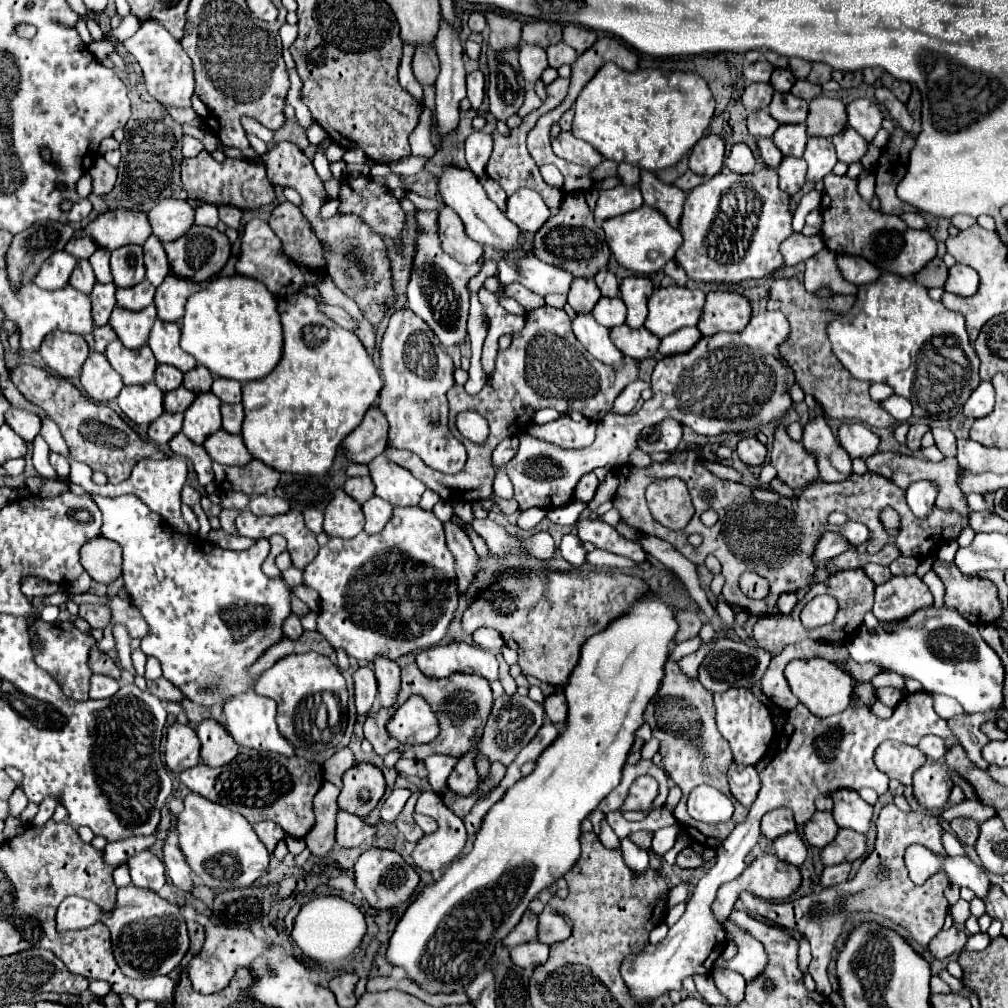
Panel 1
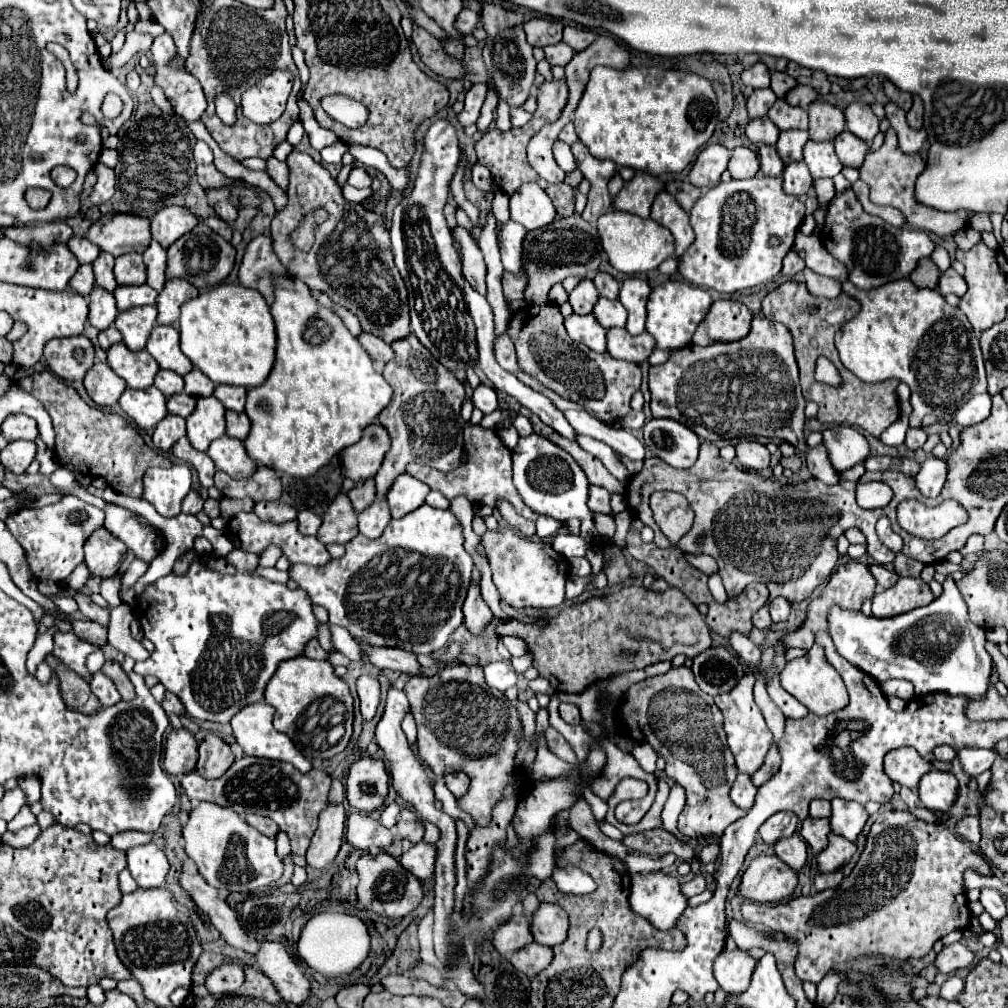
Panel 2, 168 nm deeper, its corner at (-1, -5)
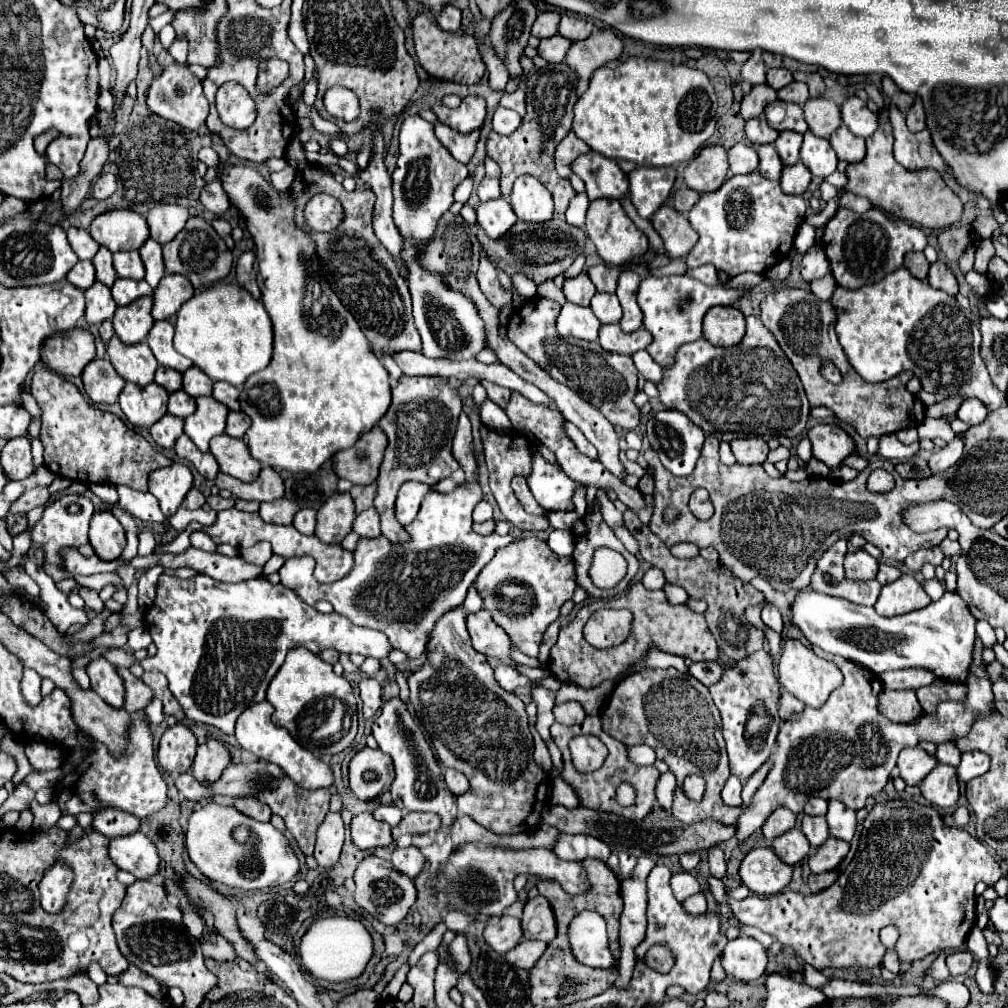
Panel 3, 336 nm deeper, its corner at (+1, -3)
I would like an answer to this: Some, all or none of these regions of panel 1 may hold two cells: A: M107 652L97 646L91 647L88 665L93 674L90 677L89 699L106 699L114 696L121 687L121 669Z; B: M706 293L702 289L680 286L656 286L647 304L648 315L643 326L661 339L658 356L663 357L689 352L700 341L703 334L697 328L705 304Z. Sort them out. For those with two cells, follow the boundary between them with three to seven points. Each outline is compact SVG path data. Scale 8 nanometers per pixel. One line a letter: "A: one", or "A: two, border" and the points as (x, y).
A: two, border (93, 673), (104, 673), (119, 681)
B: two, border (696, 325), (684, 325), (660, 338)

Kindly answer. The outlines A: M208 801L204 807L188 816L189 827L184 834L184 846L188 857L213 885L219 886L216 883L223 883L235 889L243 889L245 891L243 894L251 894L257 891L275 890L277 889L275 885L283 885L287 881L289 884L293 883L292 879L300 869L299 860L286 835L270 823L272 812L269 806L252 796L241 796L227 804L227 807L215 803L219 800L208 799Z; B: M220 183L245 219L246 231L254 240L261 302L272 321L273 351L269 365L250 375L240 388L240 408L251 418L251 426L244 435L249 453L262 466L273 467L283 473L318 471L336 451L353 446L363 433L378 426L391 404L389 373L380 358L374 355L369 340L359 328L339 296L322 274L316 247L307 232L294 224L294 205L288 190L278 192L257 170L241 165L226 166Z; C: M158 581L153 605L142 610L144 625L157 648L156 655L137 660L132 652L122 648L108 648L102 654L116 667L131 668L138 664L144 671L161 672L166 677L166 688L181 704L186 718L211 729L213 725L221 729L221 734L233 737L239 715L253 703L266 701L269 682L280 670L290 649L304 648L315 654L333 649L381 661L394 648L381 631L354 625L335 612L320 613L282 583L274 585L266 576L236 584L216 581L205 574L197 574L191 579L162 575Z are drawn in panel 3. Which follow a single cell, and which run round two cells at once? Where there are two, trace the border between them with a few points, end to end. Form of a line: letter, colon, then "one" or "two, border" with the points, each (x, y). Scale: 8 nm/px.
A: two, border (229, 804), (245, 815), (262, 822), (269, 822)
B: one
C: one

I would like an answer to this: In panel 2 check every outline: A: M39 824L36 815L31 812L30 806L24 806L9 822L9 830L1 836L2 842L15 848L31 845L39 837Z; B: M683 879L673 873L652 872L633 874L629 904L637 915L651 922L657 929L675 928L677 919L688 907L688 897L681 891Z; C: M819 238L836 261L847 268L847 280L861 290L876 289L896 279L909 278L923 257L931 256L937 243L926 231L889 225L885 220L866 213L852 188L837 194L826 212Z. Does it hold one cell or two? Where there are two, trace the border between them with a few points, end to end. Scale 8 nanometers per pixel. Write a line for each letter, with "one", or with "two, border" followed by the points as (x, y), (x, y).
A: two, border (35, 822), (18, 829), (9, 830)
B: one
C: one

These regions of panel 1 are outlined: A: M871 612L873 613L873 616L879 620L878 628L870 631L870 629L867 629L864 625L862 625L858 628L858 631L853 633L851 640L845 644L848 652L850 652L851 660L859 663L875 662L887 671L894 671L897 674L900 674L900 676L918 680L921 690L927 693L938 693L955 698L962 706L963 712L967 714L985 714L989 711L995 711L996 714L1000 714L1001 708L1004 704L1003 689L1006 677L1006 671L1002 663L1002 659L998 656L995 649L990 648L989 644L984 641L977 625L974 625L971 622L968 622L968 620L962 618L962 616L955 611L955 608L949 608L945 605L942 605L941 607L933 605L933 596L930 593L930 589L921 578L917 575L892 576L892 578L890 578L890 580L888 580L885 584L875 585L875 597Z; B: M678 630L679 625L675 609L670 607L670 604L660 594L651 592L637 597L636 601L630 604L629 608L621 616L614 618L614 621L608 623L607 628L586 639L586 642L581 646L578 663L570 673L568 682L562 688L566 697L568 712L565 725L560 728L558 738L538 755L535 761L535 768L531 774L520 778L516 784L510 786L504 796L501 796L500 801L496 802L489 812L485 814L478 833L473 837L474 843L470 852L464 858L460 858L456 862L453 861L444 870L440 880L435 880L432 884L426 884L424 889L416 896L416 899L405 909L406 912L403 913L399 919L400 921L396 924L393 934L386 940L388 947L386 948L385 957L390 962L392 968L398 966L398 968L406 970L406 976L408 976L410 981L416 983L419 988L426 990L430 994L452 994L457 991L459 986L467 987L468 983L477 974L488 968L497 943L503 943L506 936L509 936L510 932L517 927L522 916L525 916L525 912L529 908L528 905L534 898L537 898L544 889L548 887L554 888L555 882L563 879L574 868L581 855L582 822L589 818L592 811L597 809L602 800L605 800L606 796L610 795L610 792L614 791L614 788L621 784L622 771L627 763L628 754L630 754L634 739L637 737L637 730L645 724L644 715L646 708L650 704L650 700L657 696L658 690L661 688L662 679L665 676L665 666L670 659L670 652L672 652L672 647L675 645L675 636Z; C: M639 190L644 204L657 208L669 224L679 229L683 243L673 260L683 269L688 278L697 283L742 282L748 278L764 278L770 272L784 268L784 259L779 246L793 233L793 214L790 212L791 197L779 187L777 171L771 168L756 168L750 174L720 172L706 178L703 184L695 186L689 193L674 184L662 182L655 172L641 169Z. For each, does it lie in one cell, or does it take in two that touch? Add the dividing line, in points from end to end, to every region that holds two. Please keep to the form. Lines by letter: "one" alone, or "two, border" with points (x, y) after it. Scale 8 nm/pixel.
A: two, border (932, 605), (922, 607), (896, 622), (879, 623)
B: one
C: two, border (687, 193), (678, 223), (679, 228)

